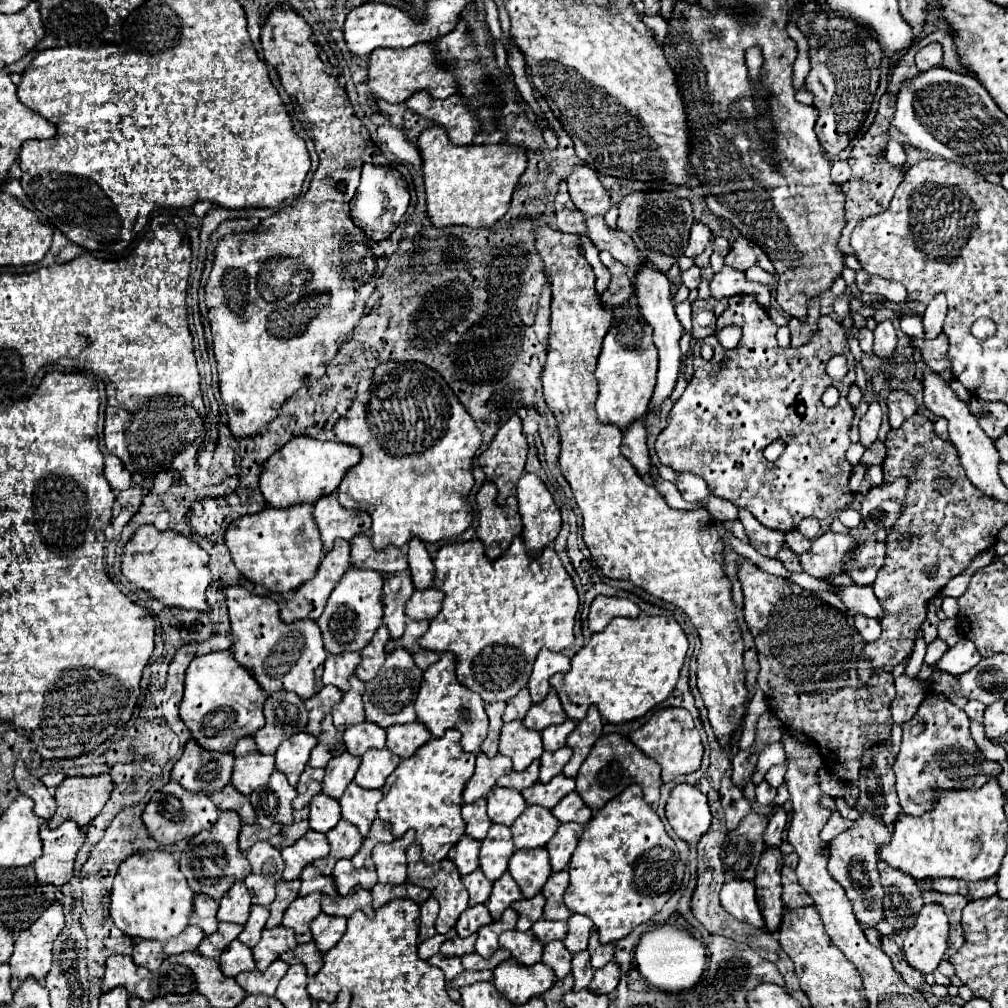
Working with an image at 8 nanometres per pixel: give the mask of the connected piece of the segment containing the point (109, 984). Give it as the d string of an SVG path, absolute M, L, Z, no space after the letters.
M112 954L106 960L102 992L108 992L118 986L126 988L132 996L140 996L146 1002L156 998L156 980L152 978L152 974L148 970L136 966L130 956Z

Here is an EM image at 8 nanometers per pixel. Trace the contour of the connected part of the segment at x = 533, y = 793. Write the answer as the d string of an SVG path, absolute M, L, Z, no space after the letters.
M558 774L548 784L538 782L536 786L530 786L528 790L522 790L522 796L524 796L528 806L542 806L542 808L552 810L556 806L556 802L560 802L572 790L574 790L574 780L566 778L564 774Z

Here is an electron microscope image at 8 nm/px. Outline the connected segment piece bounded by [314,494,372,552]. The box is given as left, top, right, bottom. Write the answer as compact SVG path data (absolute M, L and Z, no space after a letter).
M330 494L328 498L320 498L314 506L314 522L320 530L324 552L330 552L336 538L352 540L356 534L366 534L372 526L372 520L366 512L358 510L344 510L336 494Z

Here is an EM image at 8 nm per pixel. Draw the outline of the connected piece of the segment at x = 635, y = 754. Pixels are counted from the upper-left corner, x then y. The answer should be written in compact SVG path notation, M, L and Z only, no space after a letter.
M610 734L610 736L602 736L592 752L588 754L588 758L584 760L578 776L576 776L576 792L580 794L580 798L584 800L584 804L592 810L602 808L608 800L612 800L616 794L620 794L626 786L630 784L638 784L644 790L644 800L648 804L658 802L660 798L660 766L656 760L648 758L644 752L640 752L628 738L620 736L620 734Z

